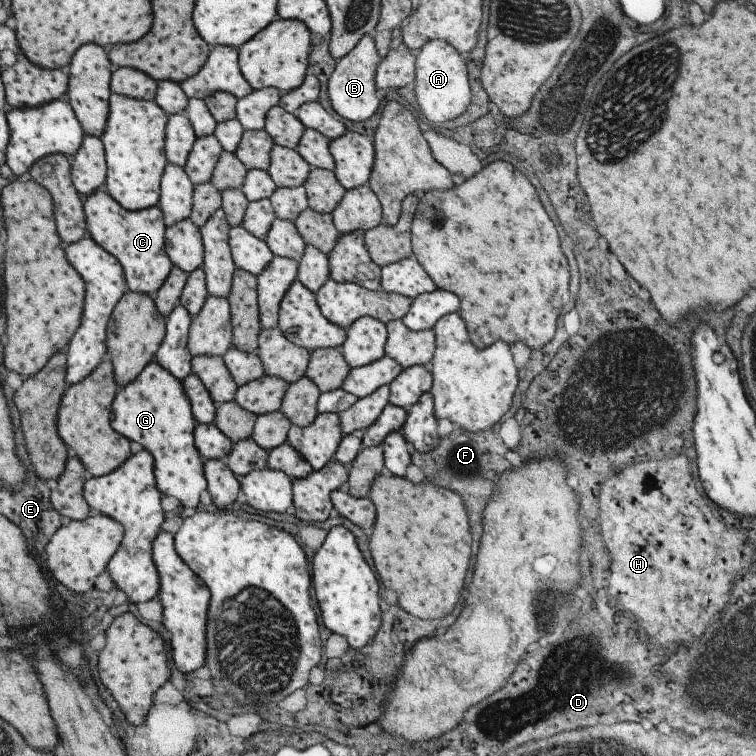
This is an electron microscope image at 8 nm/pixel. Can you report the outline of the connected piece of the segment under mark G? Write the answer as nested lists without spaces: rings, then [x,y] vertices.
[[[152,360],[132,382],[118,390],[111,407],[111,425],[114,430],[142,444],[143,448],[149,450],[154,457],[153,473],[159,491],[163,495],[177,498],[182,508],[196,509],[200,502],[200,494],[207,489],[207,480],[203,469],[204,462],[195,445],[193,432],[197,422],[191,409],[190,397],[186,394],[182,381]]]

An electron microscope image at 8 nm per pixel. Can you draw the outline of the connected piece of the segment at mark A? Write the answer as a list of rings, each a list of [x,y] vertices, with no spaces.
[[[434,40],[415,52],[414,92],[422,114],[430,122],[446,122],[458,118],[469,108],[472,96],[466,68],[466,57],[446,40]]]

